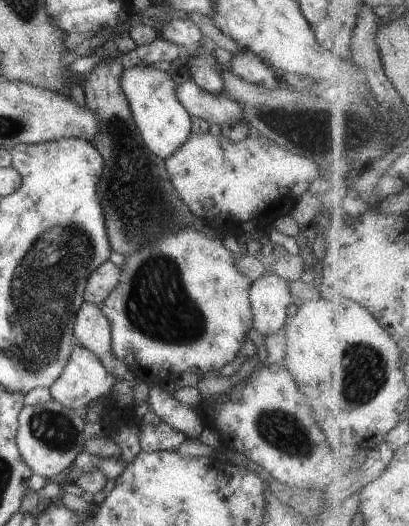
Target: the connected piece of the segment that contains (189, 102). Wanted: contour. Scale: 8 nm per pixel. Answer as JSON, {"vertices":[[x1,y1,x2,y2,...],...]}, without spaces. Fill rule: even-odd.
{"vertices":[[188,76,178,77,175,98,181,102,190,117,206,120,209,124,243,122,243,106,229,98,223,90,219,94,209,94,201,90]]}

